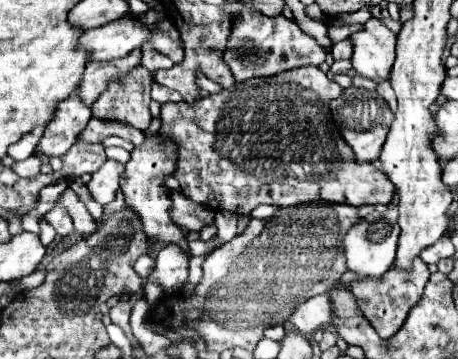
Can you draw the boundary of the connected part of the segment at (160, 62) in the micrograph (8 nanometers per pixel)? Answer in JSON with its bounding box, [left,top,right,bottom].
[141,49,173,75]

